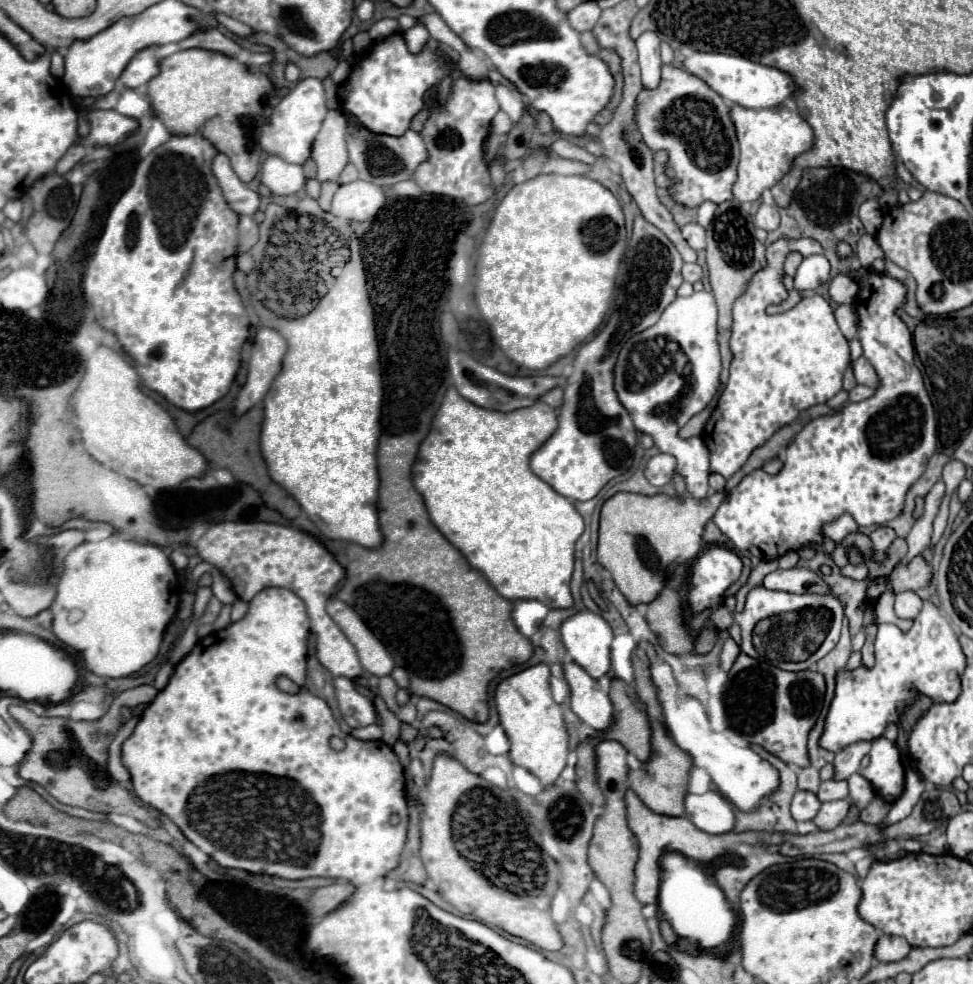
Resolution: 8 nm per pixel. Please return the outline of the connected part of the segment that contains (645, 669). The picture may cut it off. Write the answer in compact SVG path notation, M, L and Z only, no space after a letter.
M635 648L633 662L635 662L635 690L641 702L647 706L647 716L651 724L651 758L641 764L641 774L637 774L637 770L629 770L629 786L653 812L667 816L683 816L683 798L687 794L687 776L691 768L691 758L671 742L665 730L665 720L661 714L659 700L655 696L655 688L649 676L649 662L643 648Z

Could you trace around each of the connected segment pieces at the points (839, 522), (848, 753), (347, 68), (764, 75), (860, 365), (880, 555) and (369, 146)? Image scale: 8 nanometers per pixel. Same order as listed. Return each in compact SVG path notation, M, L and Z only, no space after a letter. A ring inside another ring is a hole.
M843 514L843 516L839 516L835 522L827 524L823 532L825 532L825 536L831 538L833 542L841 542L845 536L849 536L849 534L855 532L855 530L857 530L855 520L853 520L849 514Z
M857 742L835 754L833 780L847 780L851 774L855 774L859 770L863 756L869 754L869 750L871 750L871 742Z
M339 62L339 66L337 66L335 72L331 74L331 78L333 78L335 86L339 88L339 86L343 86L343 84L347 82L349 74L351 74L351 64L347 64L347 62Z
M693 52L683 60L683 68L689 74L695 74L697 78L701 78L721 98L745 108L773 108L773 106L779 106L783 100L791 98L791 94L795 92L793 80L785 72L751 62L743 56L731 56L721 52Z
M859 356L857 360L853 360L853 374L857 384L865 384L871 388L877 388L877 374L873 370L873 366L867 362L867 358Z
M881 526L879 530L875 530L871 534L873 540L873 550L875 550L875 560L883 560L885 558L885 550L891 546L891 542L895 540L895 532L891 528Z
M343 110L343 116L347 118L347 150L349 150L349 160L351 164L355 164L355 168L359 170L359 176L367 182L373 182L377 186L393 186L401 180L409 180L413 170L427 160L427 148L421 140L421 136L417 132L413 132L411 128L395 138L389 134L371 134L371 130L367 130L365 126L359 126L359 120Z

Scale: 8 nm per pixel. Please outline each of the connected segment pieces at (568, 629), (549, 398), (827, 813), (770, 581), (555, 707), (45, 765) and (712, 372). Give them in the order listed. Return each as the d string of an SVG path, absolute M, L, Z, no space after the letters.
M581 610L561 622L561 640L569 656L583 666L593 678L607 674L611 660L609 648L613 640L611 626L595 612Z
M557 386L555 390L549 390L547 394L543 394L543 398L541 398L545 404L549 404L549 406L553 406L553 408L557 408L557 406L561 406L561 402L563 402L563 390Z
M849 798L843 800L833 800L833 802L823 802L821 810L817 812L817 816L813 818L813 822L817 824L817 828L821 830L831 830L835 826L841 824L841 820L847 816L851 806Z
M807 568L775 570L765 576L763 586L767 590L783 590L783 592L795 592L795 594L805 594L805 592L827 594L827 592L831 592L829 586L823 582L823 578Z
M535 664L501 680L495 690L499 722L511 742L509 758L513 760L513 764L523 766L533 776L537 776L543 786L553 784L557 780L557 776L567 764L569 754L569 736L563 720L563 710L551 696L549 676L551 672L547 664Z
M111 702L107 714L95 722L75 722L71 718L41 718L25 706L9 706L9 714L31 734L33 744L19 764L19 776L23 780L41 784L55 800L67 806L79 806L91 812L107 814L127 814L147 824L149 828L159 828L159 818L147 806L135 804L133 796L107 774L107 750L111 740L121 726L121 706Z
M693 292L687 298L675 298L665 312L661 314L659 322L633 338L621 348L617 366L615 366L615 390L619 394L621 404L629 410L635 428L641 434L649 434L655 440L659 452L667 452L677 458L677 474L685 478L687 494L695 498L709 496L709 450L701 438L679 438L677 432L697 414L703 412L719 390L719 372L721 372L721 358L719 358L719 344L717 344L717 306L715 298L709 292Z

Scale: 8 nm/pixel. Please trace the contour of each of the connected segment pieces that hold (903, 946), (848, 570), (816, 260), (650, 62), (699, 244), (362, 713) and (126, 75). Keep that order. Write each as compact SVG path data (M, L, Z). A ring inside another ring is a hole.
M881 934L875 944L875 958L879 962L897 962L897 960L903 960L909 954L909 950L911 946L907 944L905 938Z
M847 564L845 568L843 568L843 574L845 576L851 576L851 578L855 578L855 580L863 580L863 578L867 578L867 566L865 564Z
M819 254L819 256L803 258L793 278L793 284L799 292L805 292L805 290L815 290L827 280L829 280L829 262L823 254Z
M645 32L637 38L639 50L639 66L641 66L641 82L643 88L655 90L661 78L661 58L659 58L659 36L653 32Z
M687 224L681 228L683 238L693 250L703 250L705 248L705 228L699 224Z
M335 678L333 684L337 690L339 710L351 728L369 726L375 722L373 702L367 700L363 694L359 694L349 678Z
M145 48L131 58L123 74L119 76L119 82L127 88L137 88L147 84L153 76L157 76L157 72L159 72L159 60L155 58L155 48Z

